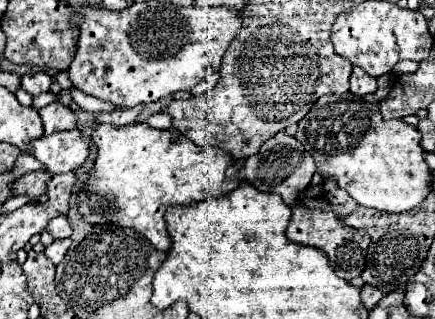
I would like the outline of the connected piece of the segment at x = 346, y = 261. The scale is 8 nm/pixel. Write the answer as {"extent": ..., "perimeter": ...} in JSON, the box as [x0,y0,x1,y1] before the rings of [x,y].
{"extent":[287,205,369,281],"perimeter":[[[293,205],[291,209],[293,209],[293,217],[287,227],[287,237],[291,241],[301,243],[301,245],[311,245],[311,247],[325,251],[327,257],[331,259],[331,265],[333,265],[337,277],[341,277],[341,279],[349,281],[349,279],[361,275],[361,271],[365,269],[365,255],[367,255],[367,247],[369,247],[369,235],[365,231],[345,225],[341,219],[337,219],[329,211],[307,209],[307,207],[299,207],[299,205]]]}

